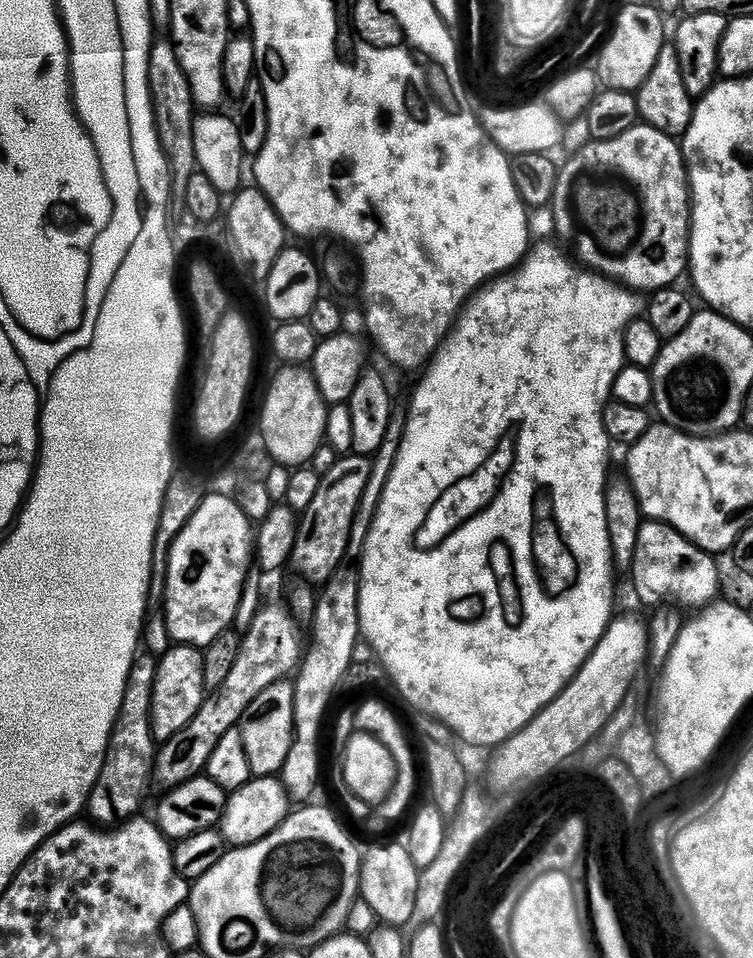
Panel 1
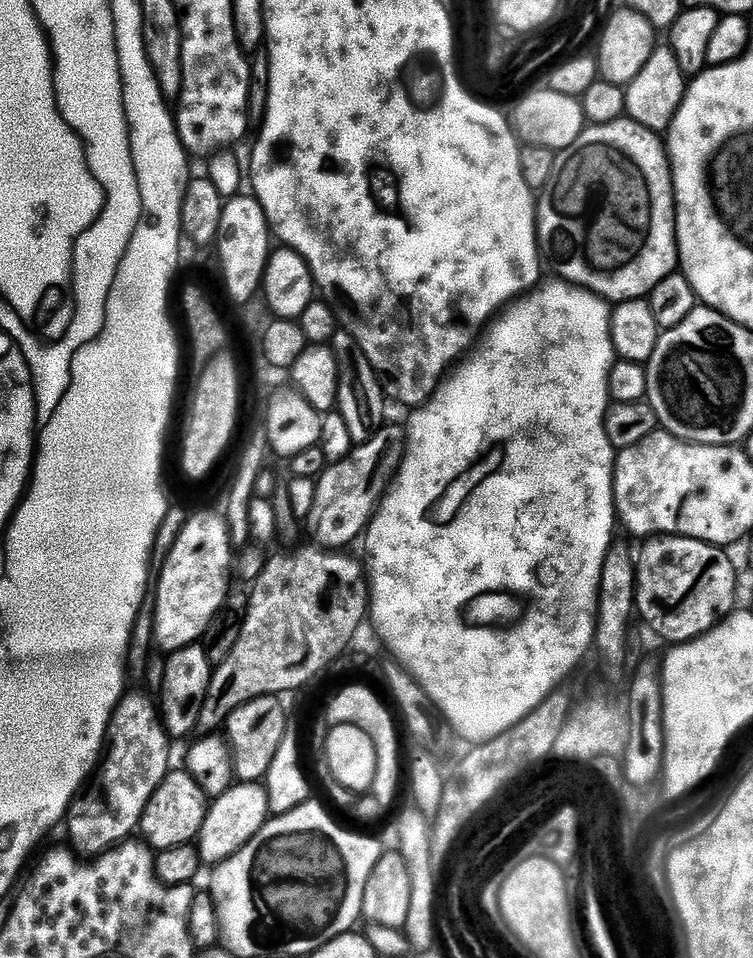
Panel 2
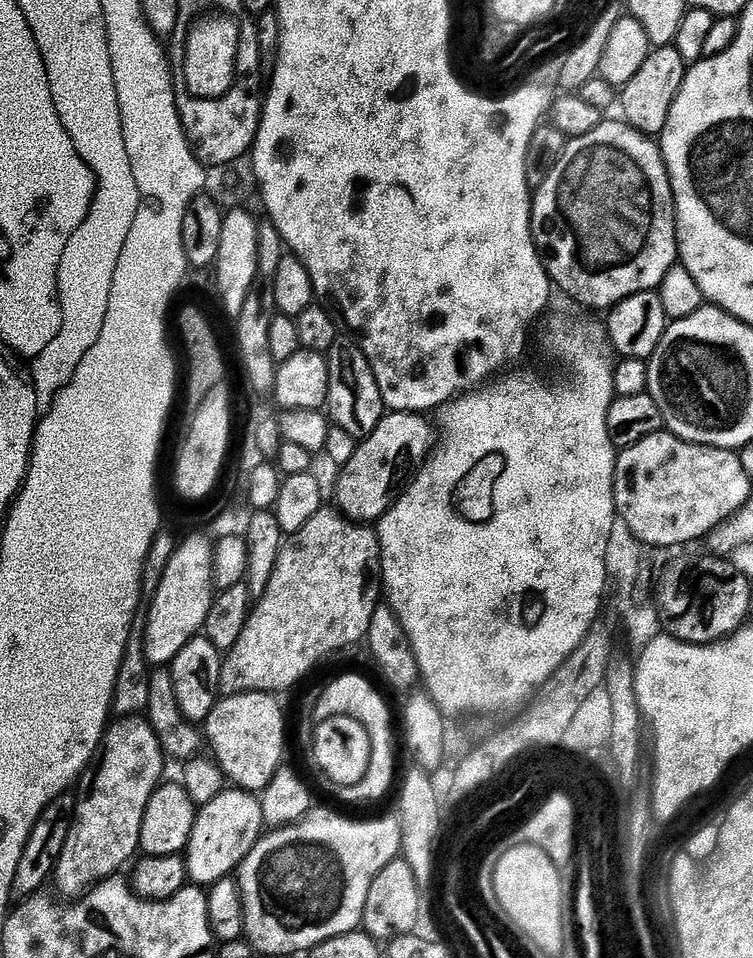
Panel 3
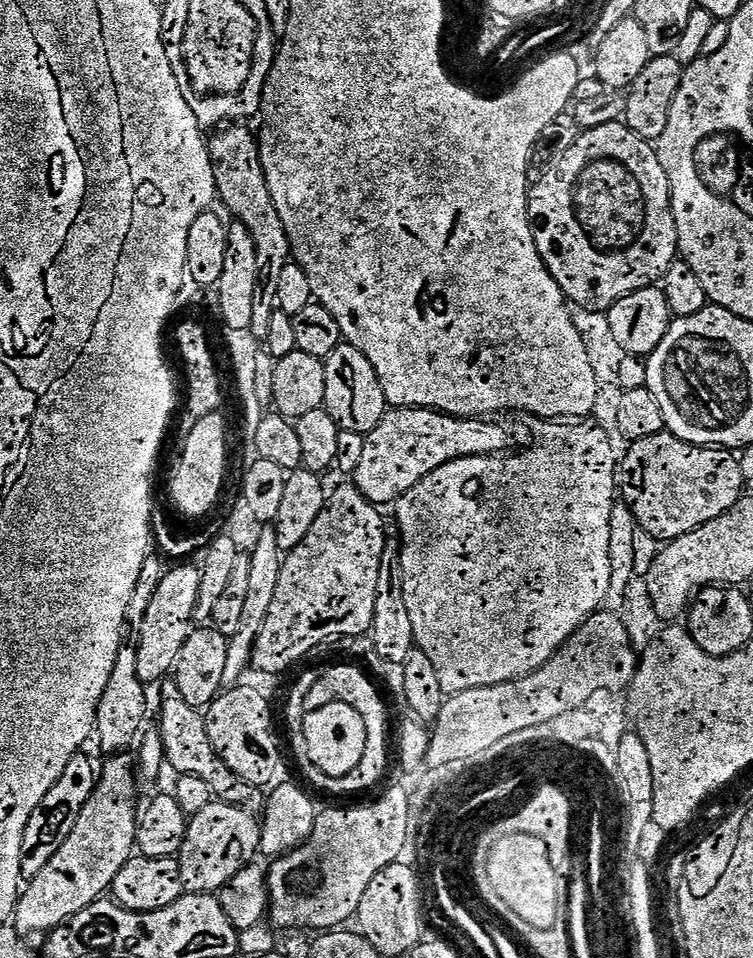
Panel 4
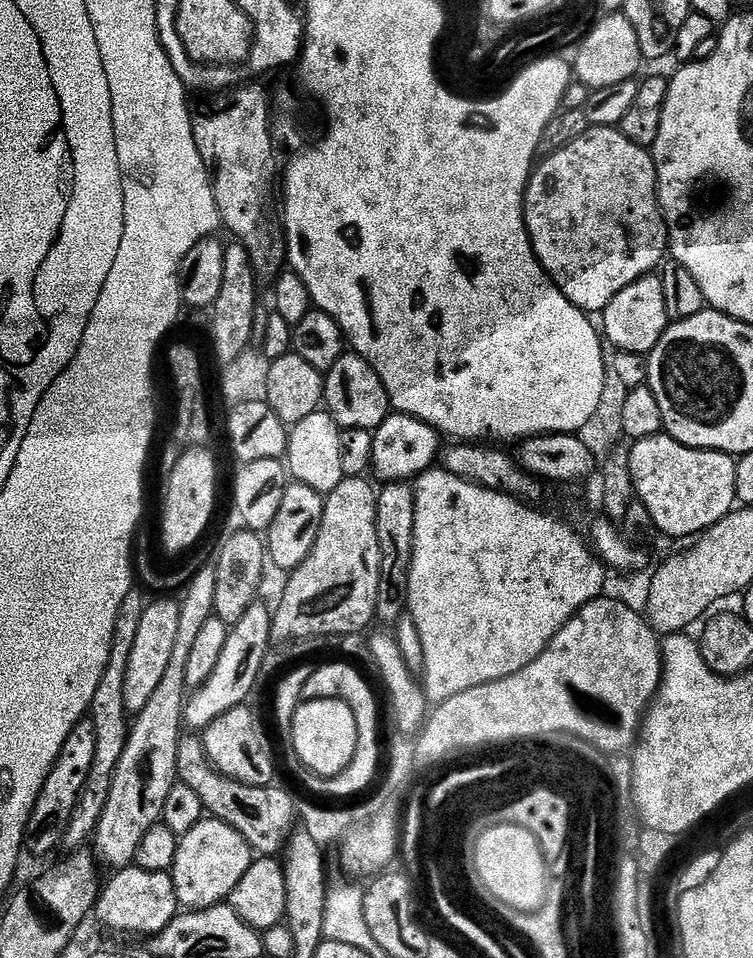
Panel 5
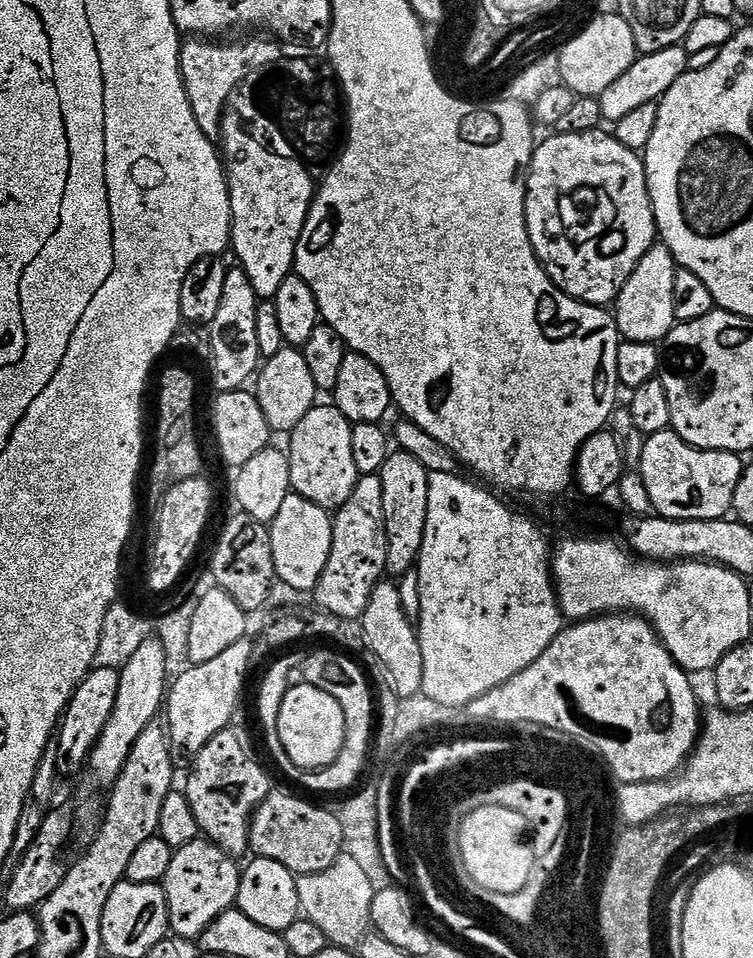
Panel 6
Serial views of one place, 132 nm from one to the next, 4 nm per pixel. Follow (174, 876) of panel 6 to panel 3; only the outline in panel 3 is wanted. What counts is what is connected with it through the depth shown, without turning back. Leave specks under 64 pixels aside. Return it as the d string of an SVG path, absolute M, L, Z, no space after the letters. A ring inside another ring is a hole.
M243 790L220 792L214 802L203 805L197 811L186 849L189 881L196 886L211 886L231 877L258 843L265 828L262 806L253 793Z

